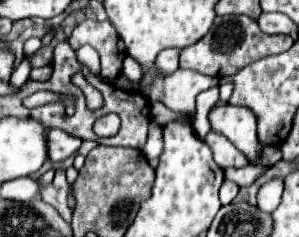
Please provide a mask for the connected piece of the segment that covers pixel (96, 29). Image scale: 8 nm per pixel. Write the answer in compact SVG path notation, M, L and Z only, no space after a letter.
M96 19L82 21L68 37L68 43L72 49L80 49L82 45L92 45L100 55L100 69L104 79L112 81L120 75L126 49L110 21L96 21Z

